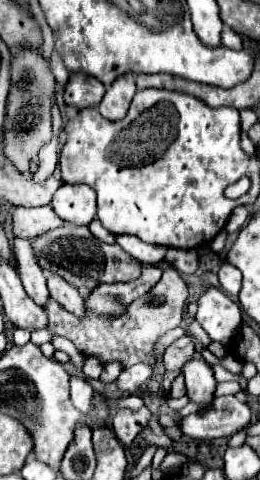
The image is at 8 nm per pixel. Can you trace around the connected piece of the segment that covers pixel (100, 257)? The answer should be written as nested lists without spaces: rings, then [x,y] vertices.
[[[64,224],[64,228],[56,228],[56,232],[48,232],[48,236],[40,236],[36,240],[36,252],[40,256],[40,266],[60,274],[68,284],[72,284],[82,298],[86,298],[100,284],[116,284],[116,282],[132,282],[142,274],[142,262],[124,252],[118,244],[104,244],[92,236],[88,226]]]

